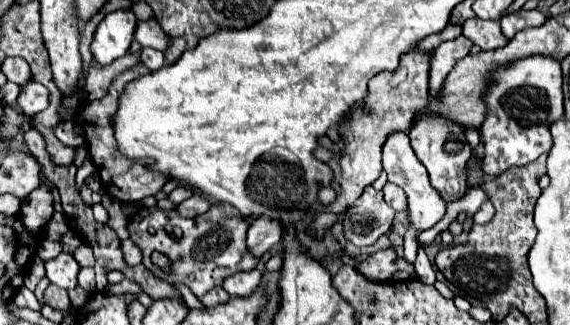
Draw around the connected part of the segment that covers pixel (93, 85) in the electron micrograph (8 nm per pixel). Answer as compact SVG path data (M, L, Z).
M126 54L109 66L103 68L96 65L91 66L86 83L87 99L92 101L103 98L107 94L112 80L124 72L124 68L130 68L132 64L138 64L138 58L132 54Z

